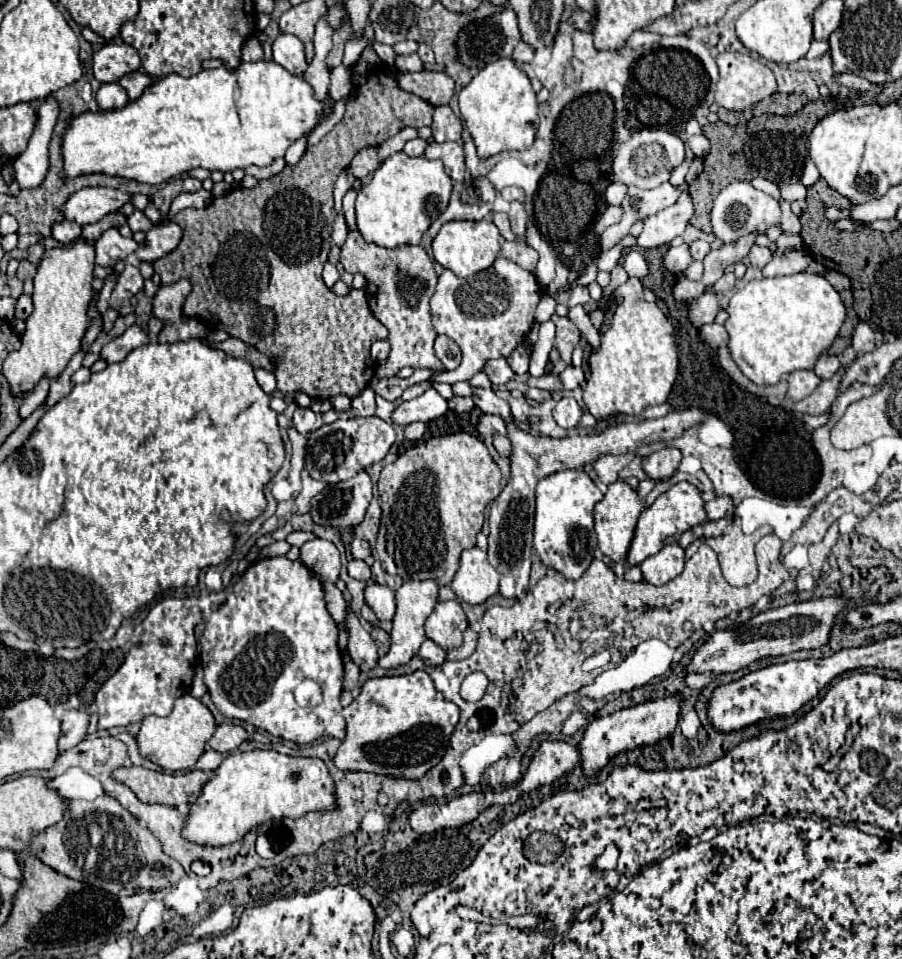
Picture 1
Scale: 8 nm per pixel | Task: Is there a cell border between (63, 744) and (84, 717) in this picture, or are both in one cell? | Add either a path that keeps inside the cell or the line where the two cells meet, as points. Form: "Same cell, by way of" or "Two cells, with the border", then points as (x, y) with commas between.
Same cell, by way of (75, 732)

